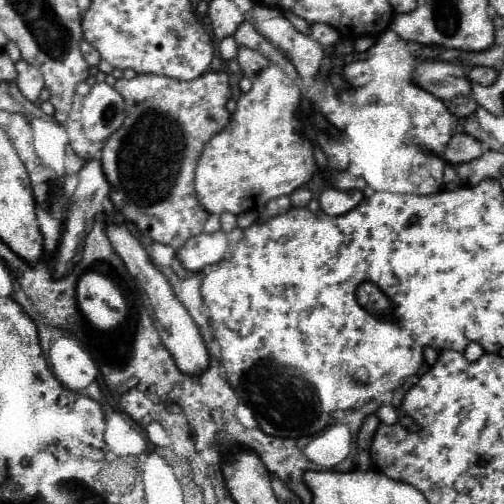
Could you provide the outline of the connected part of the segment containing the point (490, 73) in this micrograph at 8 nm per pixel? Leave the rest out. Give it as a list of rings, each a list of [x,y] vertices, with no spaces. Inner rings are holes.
[[[473,67],[469,71],[469,79],[481,85],[491,85],[497,79],[497,71],[493,71],[491,67]]]

